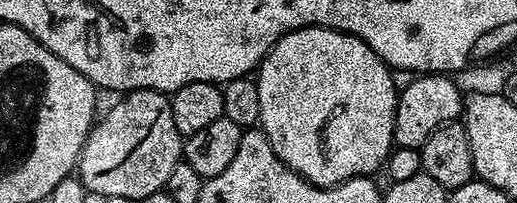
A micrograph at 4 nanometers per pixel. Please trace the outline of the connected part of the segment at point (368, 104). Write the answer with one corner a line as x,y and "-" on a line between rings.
304,27
298,31
292,31
266,53
265,60
255,72
255,78
259,89
260,130
265,132
267,141
271,141
271,149
275,149
280,159
295,173
302,175
308,183
314,183
316,187
334,187
340,183
346,183
349,179
372,176
374,174
372,171
380,172
384,168
385,160
389,158
389,152
395,146
393,126
399,88
393,84
393,71
386,67
385,62
363,41
359,41
348,31
332,31
330,27

